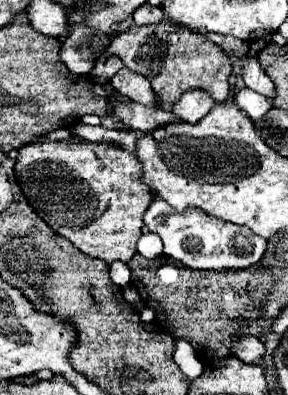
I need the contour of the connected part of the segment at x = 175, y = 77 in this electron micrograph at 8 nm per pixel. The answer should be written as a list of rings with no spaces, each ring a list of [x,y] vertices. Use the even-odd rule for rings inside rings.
[[[160,21],[142,27],[134,25],[128,31],[116,35],[106,51],[110,55],[118,55],[130,71],[148,77],[160,97],[160,103],[164,105],[172,105],[186,89],[194,87],[206,89],[216,103],[226,101],[230,95],[230,55],[202,33],[196,33],[174,21]]]

